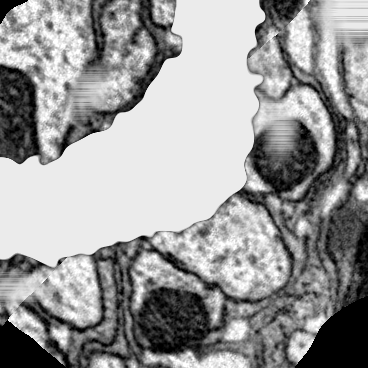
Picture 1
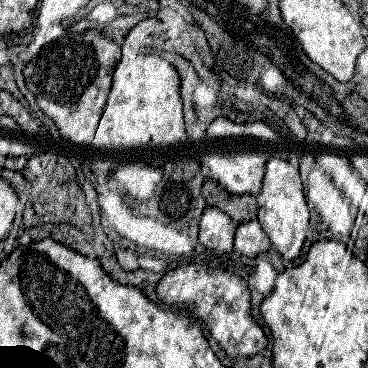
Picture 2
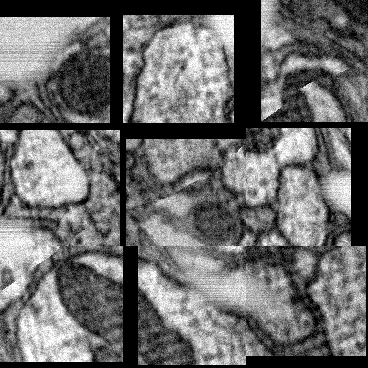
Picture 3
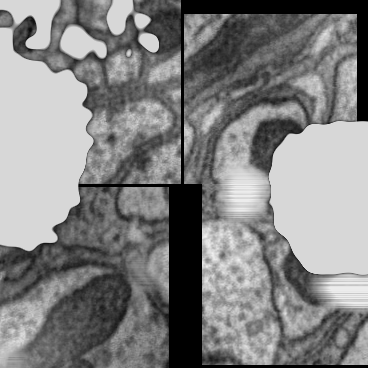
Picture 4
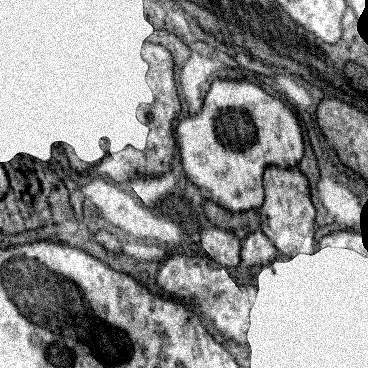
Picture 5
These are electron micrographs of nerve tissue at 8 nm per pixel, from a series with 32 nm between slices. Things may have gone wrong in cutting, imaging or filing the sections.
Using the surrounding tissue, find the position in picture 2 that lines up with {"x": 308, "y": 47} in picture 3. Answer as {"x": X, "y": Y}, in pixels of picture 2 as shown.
{"x": 238, "y": 109}

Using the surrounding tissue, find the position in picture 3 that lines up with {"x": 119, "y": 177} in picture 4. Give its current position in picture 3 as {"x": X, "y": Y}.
{"x": 260, "y": 334}

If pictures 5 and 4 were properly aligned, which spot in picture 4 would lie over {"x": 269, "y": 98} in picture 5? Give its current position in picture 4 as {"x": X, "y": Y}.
{"x": 240, "y": 117}

